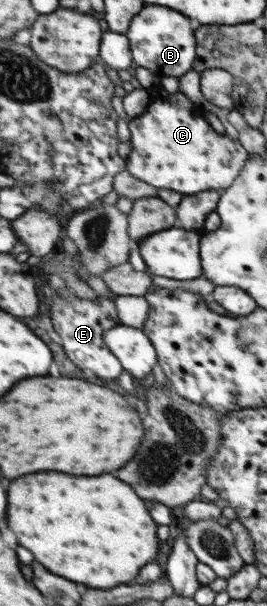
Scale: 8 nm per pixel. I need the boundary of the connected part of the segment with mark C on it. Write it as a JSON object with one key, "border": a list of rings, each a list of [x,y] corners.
{"border":[[[157,85],[152,89],[151,97],[152,101],[147,107],[147,112],[129,119],[132,149],[126,158],[127,171],[135,178],[145,180],[147,184],[153,184],[157,188],[177,190],[183,194],[197,194],[197,192],[205,192],[205,190],[219,192],[233,186],[235,179],[251,158],[251,154],[242,146],[241,142],[233,144],[233,140],[229,136],[217,134],[205,116],[201,120],[201,114],[199,114],[201,110],[193,104],[193,100],[180,90],[171,94],[165,88]]]}

